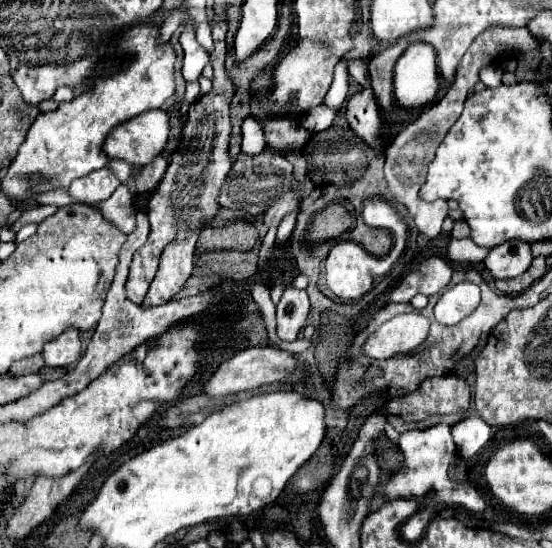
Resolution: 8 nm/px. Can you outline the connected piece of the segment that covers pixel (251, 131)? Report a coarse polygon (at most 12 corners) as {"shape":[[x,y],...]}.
{"shape":[[251,116],[243,122],[243,154],[265,150],[263,130]]}

